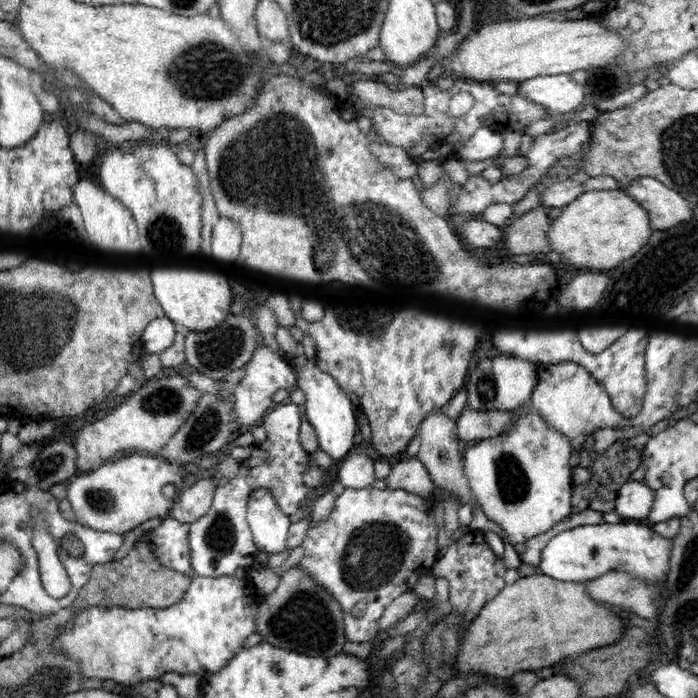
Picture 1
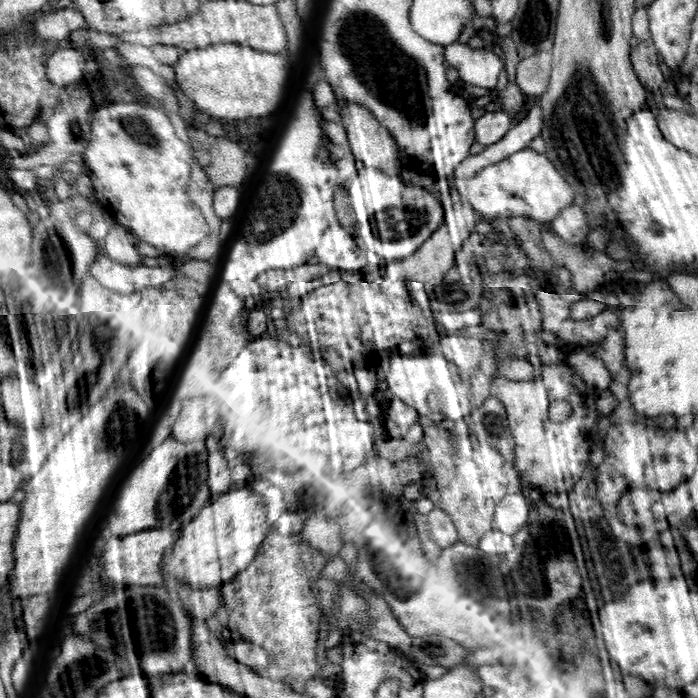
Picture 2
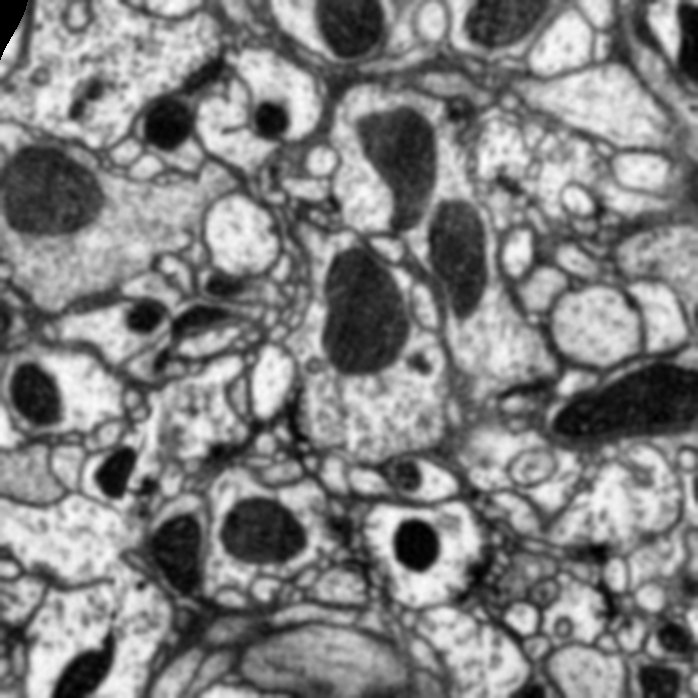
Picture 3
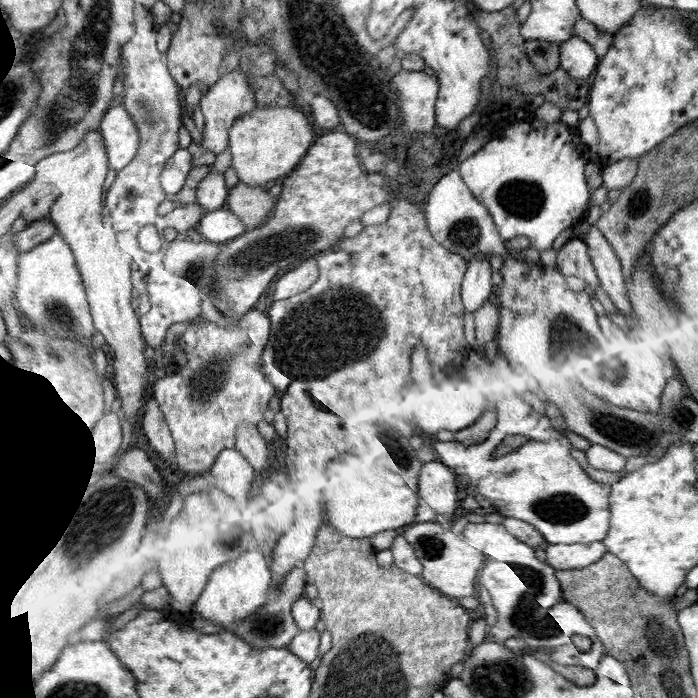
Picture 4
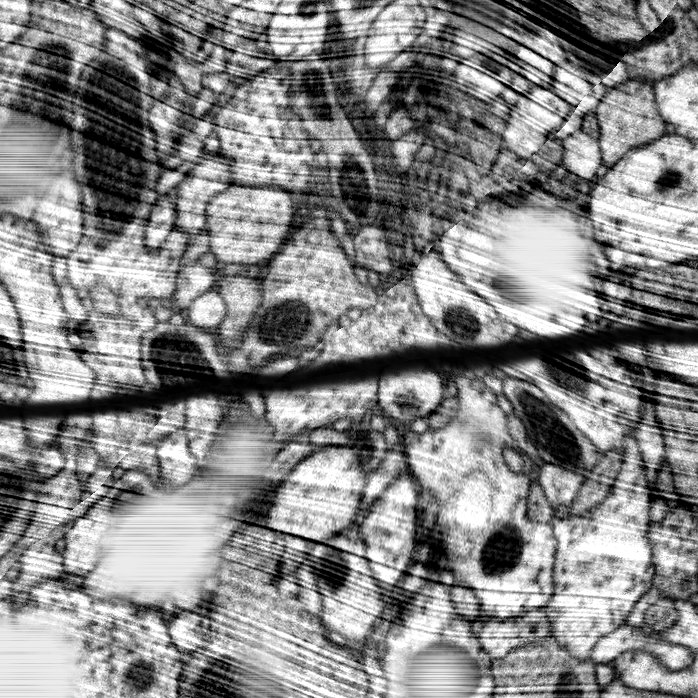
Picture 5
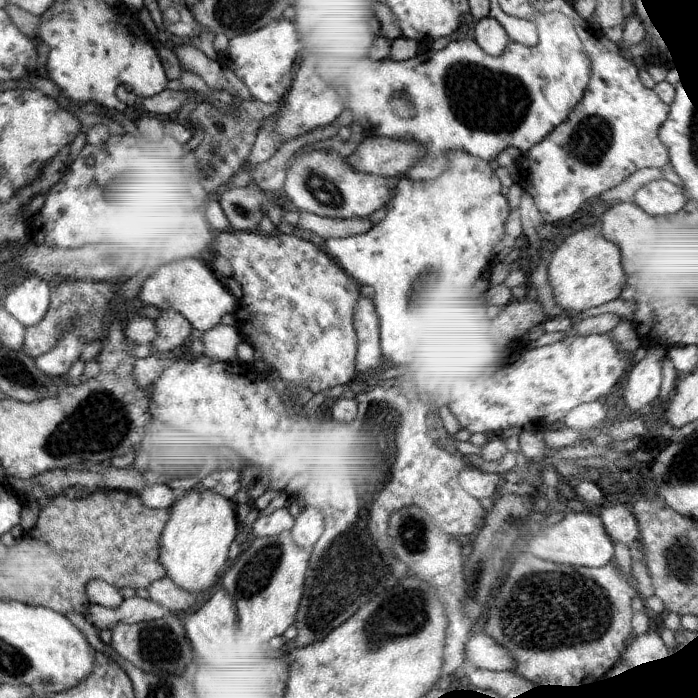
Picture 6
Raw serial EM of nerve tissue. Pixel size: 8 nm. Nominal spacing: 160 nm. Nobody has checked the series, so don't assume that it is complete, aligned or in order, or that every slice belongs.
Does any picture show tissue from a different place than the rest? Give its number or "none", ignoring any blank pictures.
none

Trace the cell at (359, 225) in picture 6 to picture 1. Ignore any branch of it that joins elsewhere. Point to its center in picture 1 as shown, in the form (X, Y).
(438, 450)

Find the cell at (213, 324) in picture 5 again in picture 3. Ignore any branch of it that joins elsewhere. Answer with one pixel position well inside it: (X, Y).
(516, 257)

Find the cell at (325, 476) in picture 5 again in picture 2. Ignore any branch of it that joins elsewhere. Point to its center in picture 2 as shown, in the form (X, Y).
(221, 540)

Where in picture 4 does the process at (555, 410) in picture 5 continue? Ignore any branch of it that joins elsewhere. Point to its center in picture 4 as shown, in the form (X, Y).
(631, 434)

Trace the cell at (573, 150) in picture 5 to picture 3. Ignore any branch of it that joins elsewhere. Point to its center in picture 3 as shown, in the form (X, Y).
(521, 617)

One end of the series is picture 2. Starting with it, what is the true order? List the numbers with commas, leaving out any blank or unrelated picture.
2, 6, 1, 3, 4, 5

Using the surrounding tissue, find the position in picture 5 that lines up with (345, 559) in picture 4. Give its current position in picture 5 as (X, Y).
(251, 564)

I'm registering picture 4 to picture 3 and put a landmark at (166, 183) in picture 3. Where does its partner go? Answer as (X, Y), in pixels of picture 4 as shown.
(316, 596)

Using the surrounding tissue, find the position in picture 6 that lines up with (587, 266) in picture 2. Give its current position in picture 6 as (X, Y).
(181, 65)

